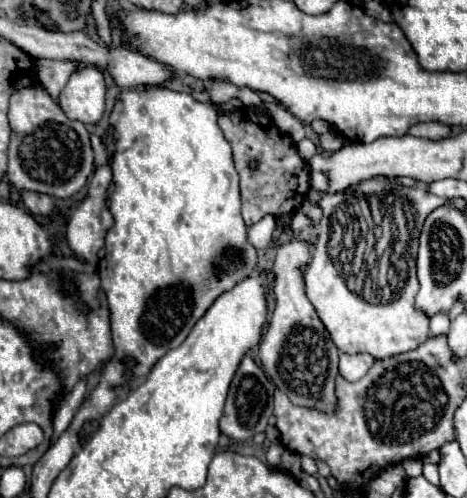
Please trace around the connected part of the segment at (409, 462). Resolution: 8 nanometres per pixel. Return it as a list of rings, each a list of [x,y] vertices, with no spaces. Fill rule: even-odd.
[[[405,459],[401,465],[403,465],[407,477],[419,477],[421,471],[423,471],[423,463],[421,463],[421,459]]]

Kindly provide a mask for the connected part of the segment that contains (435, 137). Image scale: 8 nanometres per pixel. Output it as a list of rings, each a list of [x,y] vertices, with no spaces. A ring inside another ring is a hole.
[[[417,123],[409,129],[409,133],[413,137],[423,137],[423,139],[431,139],[431,141],[439,141],[451,135],[451,127],[443,125],[443,123]]]

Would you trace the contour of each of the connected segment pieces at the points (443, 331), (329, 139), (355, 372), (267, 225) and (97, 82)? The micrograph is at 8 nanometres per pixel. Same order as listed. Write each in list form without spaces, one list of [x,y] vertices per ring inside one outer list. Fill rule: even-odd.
[[[437,313],[431,317],[431,335],[447,335],[449,333],[449,315]]]
[[[333,133],[333,135],[321,135],[319,143],[321,143],[321,149],[327,151],[327,153],[335,153],[335,151],[339,151],[343,147],[341,137],[337,133]]]
[[[357,353],[357,355],[341,355],[339,357],[339,373],[347,379],[347,381],[359,381],[369,367],[373,365],[373,357],[369,353]]]
[[[263,217],[257,225],[253,225],[247,233],[247,239],[249,243],[255,247],[255,249],[265,249],[273,237],[273,231],[275,231],[275,219],[273,217]]]
[[[95,65],[73,71],[59,95],[59,105],[69,119],[83,121],[85,125],[97,123],[105,111],[103,73]]]

